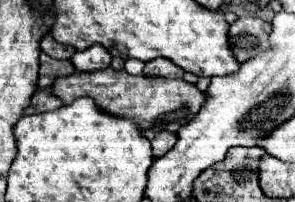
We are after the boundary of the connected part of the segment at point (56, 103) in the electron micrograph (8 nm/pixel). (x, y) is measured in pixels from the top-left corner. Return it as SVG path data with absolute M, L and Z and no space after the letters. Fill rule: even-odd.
M37 89L33 93L31 105L25 109L25 115L33 115L33 113L41 113L41 111L51 111L61 107L63 101L51 93L51 89Z

